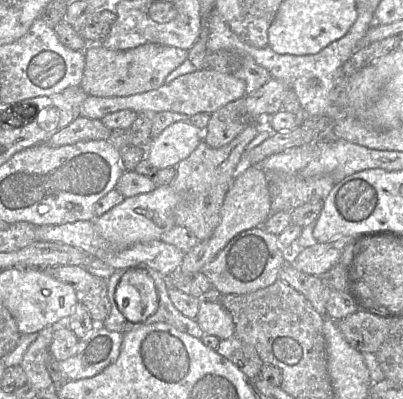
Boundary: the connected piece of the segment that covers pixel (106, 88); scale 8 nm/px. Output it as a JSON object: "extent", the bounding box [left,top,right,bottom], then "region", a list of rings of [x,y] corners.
{"extent":[79,44,188,97],"region":[[[144,44],[126,51],[89,45],[83,53],[85,68],[79,86],[87,95],[96,97],[122,97],[155,90],[188,57],[187,50],[159,44]]]}

